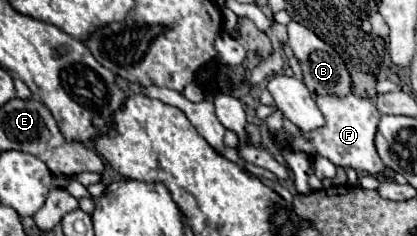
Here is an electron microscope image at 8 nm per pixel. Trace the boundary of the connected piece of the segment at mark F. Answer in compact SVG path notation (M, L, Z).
M323 95L323 97L317 97L317 107L325 117L325 127L305 133L307 137L311 137L311 141L305 141L301 137L289 137L293 149L305 151L309 155L319 153L327 157L333 165L341 165L345 169L353 167L359 173L363 171L369 175L379 175L385 169L385 165L375 149L375 129L381 117L379 109L375 109L375 103L371 99L361 99L357 95L349 95L345 99Z

